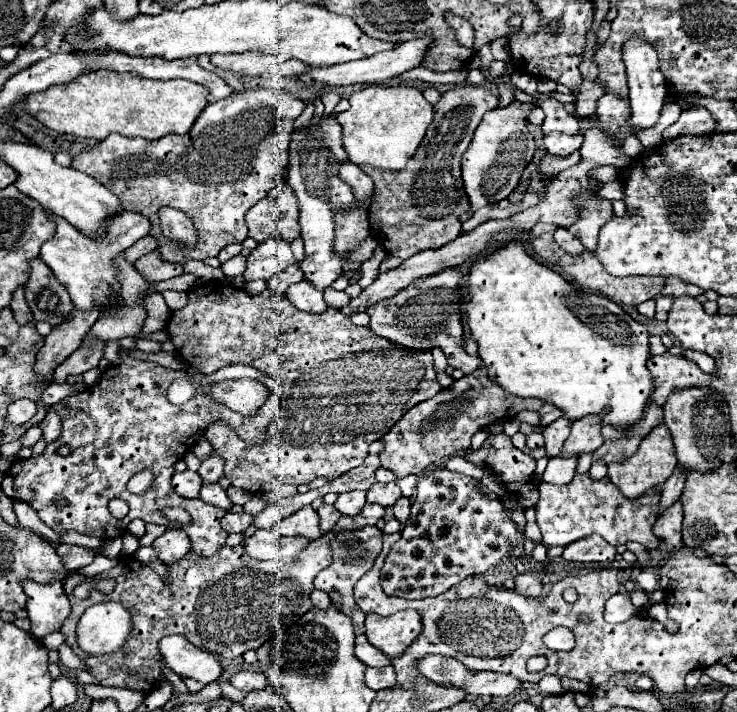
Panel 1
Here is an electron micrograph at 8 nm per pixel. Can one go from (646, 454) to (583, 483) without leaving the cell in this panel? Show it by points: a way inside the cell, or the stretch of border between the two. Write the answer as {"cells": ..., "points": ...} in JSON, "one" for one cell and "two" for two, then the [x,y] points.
{"cells":"two","points":[[606,477],[631,500],[636,500],[645,492],[650,491],[650,489],[662,487]]}

